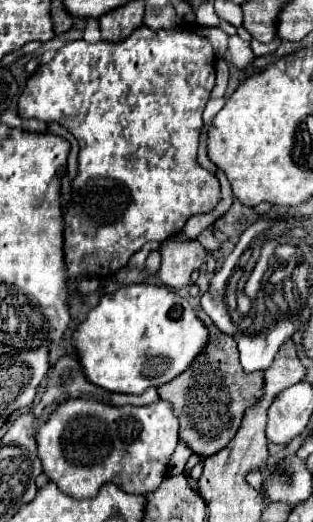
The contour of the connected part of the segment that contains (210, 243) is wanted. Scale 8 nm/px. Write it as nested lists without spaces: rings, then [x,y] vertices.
[[[212,225],[210,227],[206,227],[200,235],[198,235],[198,241],[208,249],[208,251],[214,251],[214,249],[218,249],[220,247],[220,243],[214,239],[214,235],[212,235]]]

